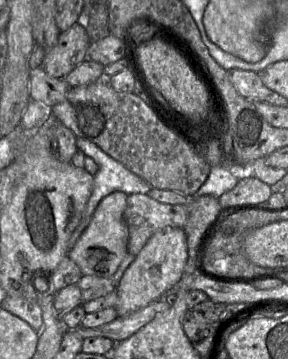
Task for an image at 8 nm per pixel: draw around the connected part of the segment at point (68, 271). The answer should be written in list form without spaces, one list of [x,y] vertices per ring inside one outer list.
[[[67,255],[46,277],[35,277],[33,285],[44,294],[56,294],[68,285],[77,284],[82,277],[79,266]]]

